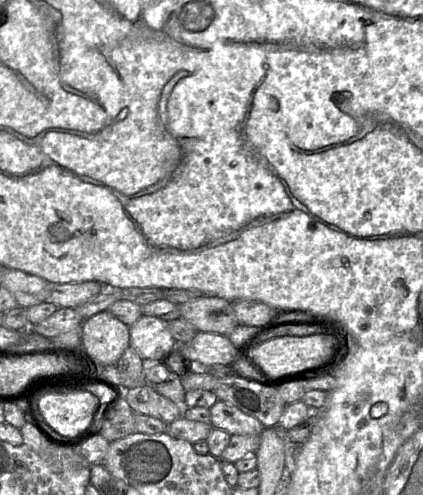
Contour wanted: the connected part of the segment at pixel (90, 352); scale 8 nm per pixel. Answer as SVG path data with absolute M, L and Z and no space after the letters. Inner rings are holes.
M101 311L83 321L81 346L95 368L115 365L130 346L129 327L110 311Z

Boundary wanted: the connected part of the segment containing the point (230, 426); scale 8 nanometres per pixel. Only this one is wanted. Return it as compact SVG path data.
M221 400L210 408L211 424L230 435L261 435L263 424L253 416Z

